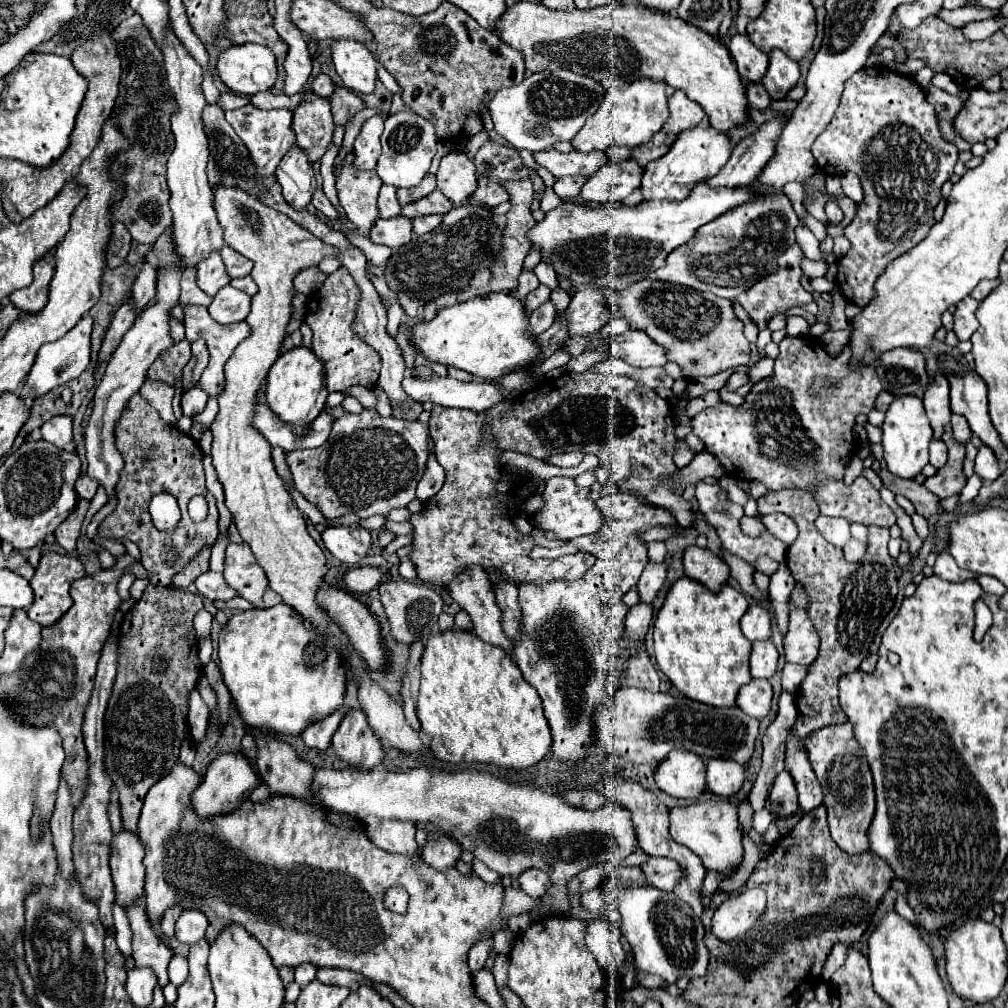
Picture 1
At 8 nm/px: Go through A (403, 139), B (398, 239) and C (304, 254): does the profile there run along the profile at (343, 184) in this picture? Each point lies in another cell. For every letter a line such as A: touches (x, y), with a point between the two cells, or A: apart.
A: touches (379, 176)
B: touches (372, 226)
C: apart

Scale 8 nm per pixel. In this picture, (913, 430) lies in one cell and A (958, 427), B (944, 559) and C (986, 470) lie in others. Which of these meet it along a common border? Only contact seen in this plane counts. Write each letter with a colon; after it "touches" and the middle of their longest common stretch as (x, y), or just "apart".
A: apart
B: apart
C: apart

